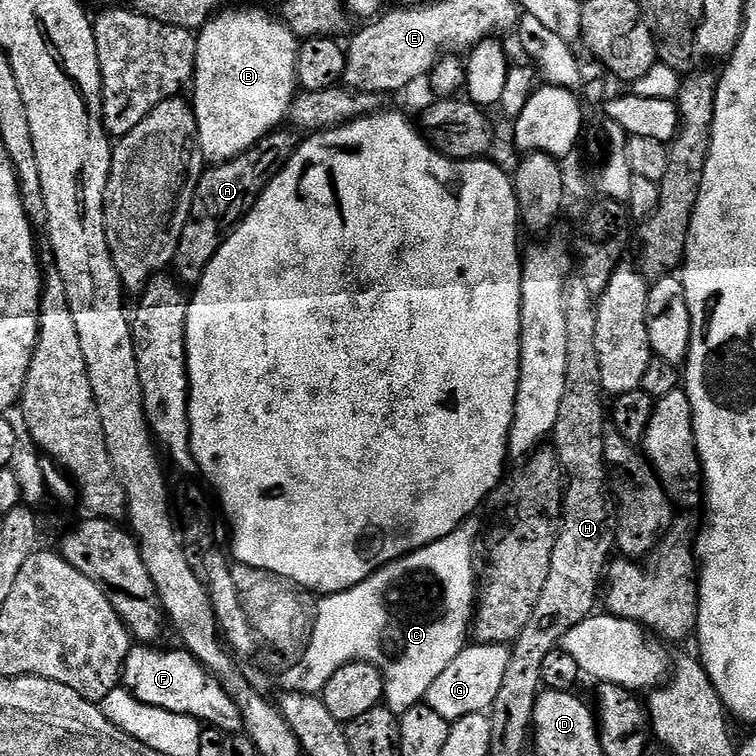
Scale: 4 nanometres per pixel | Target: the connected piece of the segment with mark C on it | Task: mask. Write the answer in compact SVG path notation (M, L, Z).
M469 518L446 538L435 540L430 546L420 548L380 568L370 578L358 582L345 592L324 596L316 606L316 621L306 654L302 662L282 674L283 691L301 692L315 696L323 693L326 682L334 678L334 670L361 660L375 664L384 679L383 703L397 714L410 710L427 697L430 686L454 658L469 643L470 629L474 624L474 609L478 599L478 564L476 568L476 535L480 528Z

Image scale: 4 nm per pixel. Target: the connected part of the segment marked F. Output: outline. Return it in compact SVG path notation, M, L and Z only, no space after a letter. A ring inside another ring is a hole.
M133 646L124 663L123 687L138 702L183 716L193 716L201 725L217 728L225 734L244 732L244 719L234 697L207 672L187 650L163 652L160 646Z

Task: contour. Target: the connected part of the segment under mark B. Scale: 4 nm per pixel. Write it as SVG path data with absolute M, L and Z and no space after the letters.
M227 8L215 13L196 36L196 70L190 103L196 116L196 143L200 146L200 156L205 161L208 159L209 165L236 158L263 136L277 131L283 125L280 123L289 119L292 102L298 95L298 37L273 13L272 17L256 8Z

